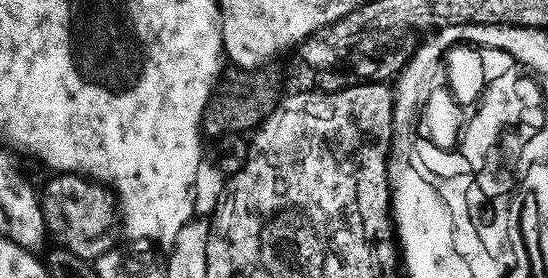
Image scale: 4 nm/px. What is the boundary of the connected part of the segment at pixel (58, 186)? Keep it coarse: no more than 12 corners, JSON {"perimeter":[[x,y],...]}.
{"perimeter":[[77,172],[40,188],[53,243],[91,262],[120,217],[110,189]]}

